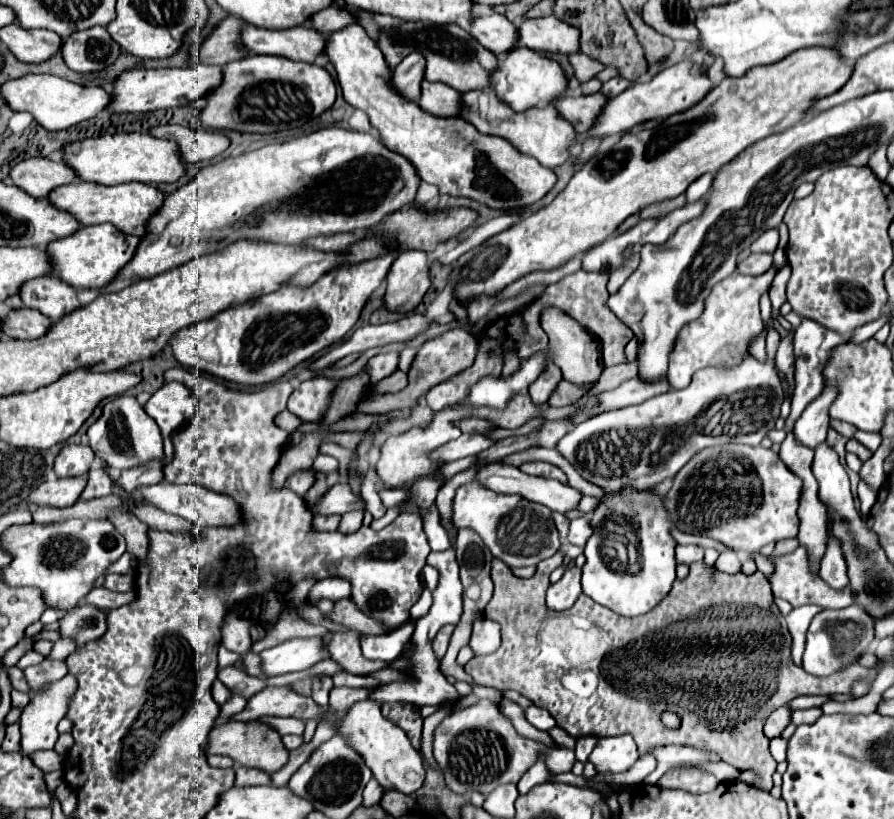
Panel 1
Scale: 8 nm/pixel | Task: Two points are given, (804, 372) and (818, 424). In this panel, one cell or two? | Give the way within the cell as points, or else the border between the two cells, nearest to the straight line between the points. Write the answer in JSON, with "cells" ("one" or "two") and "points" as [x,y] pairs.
{"cells":"two","points":[[792,431],[797,418],[801,416],[803,410],[813,400],[816,400],[823,393],[826,385]]}

